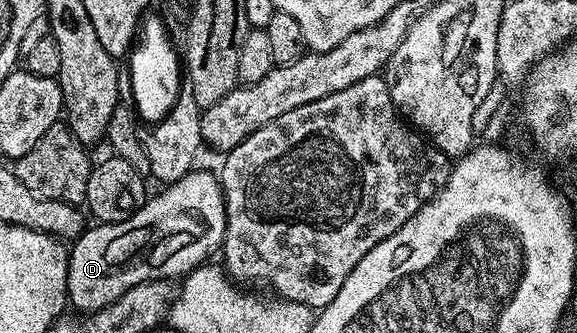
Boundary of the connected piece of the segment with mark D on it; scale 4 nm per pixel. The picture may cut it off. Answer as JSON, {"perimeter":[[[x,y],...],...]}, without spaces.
{"perimeter":[[[192,171],[185,173],[179,180],[174,180],[173,183],[160,187],[159,193],[154,193],[153,198],[143,203],[142,208],[138,208],[135,213],[129,217],[124,224],[100,224],[96,223],[95,228],[88,227],[77,239],[73,242],[73,247],[67,254],[67,298],[72,305],[83,308],[79,310],[94,310],[96,308],[104,308],[106,304],[112,304],[117,296],[123,295],[124,291],[133,287],[137,282],[146,282],[148,280],[166,280],[174,281],[174,276],[182,278],[188,272],[192,272],[196,266],[208,263],[210,252],[218,253],[221,248],[221,241],[225,234],[225,226],[227,225],[227,211],[225,210],[225,198],[223,197],[223,185],[220,183],[218,175],[211,176],[195,176]]]}

